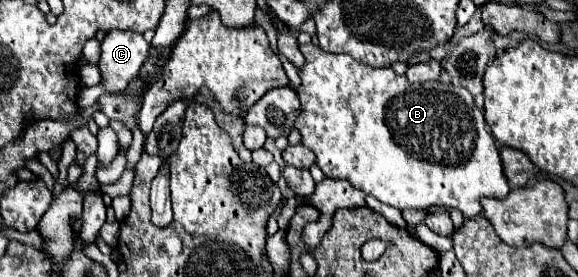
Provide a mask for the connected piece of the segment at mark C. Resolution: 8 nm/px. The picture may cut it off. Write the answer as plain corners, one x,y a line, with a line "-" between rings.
109,31
101,43
99,69
109,89
127,89
149,55
149,43
133,31

